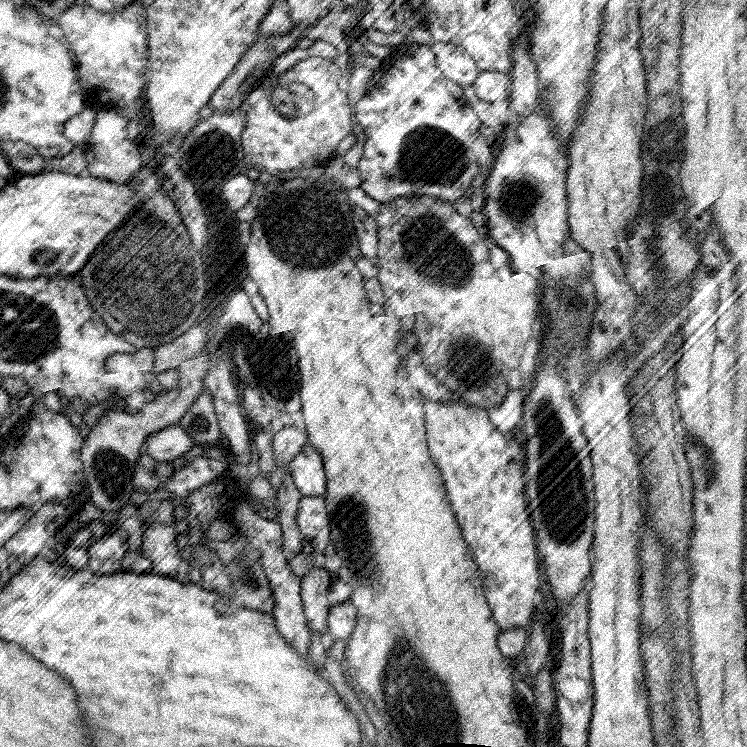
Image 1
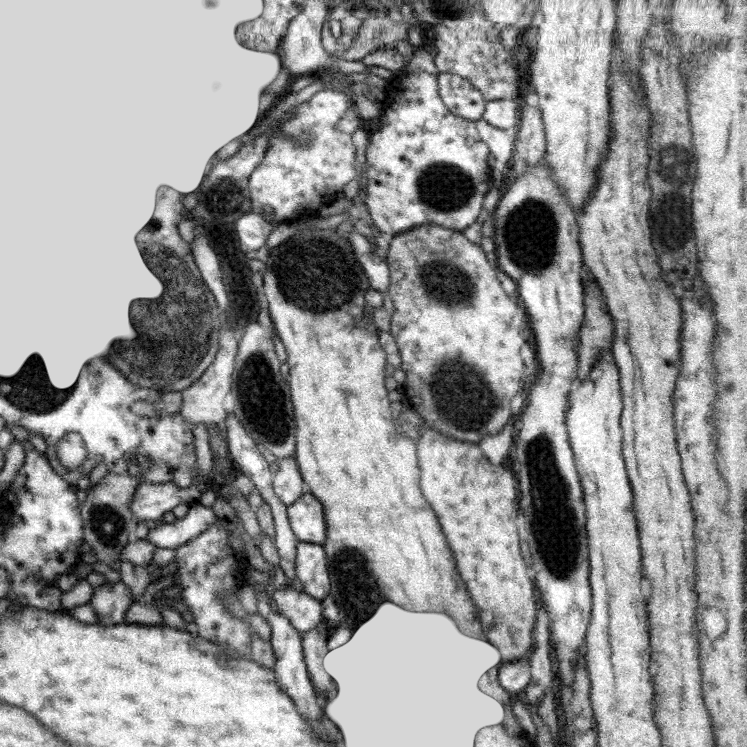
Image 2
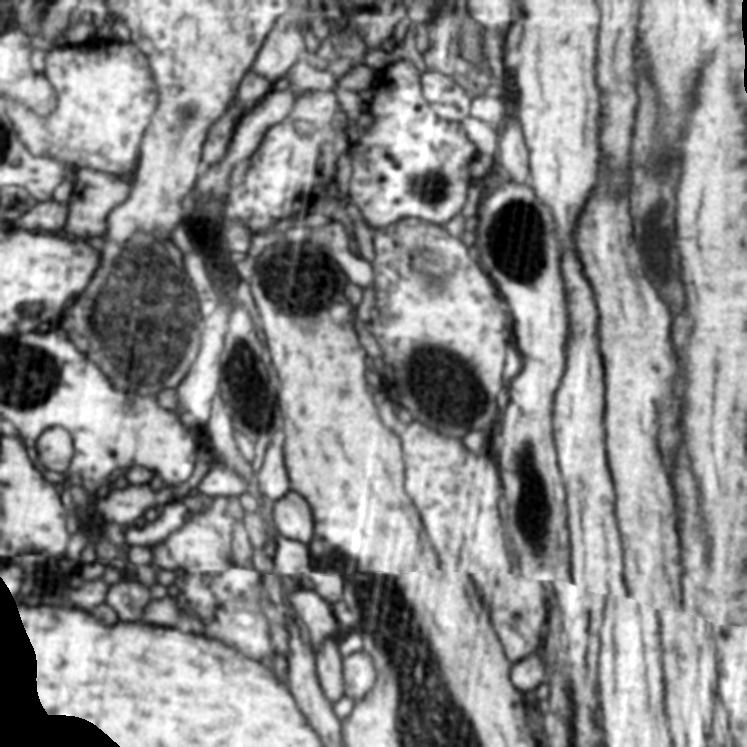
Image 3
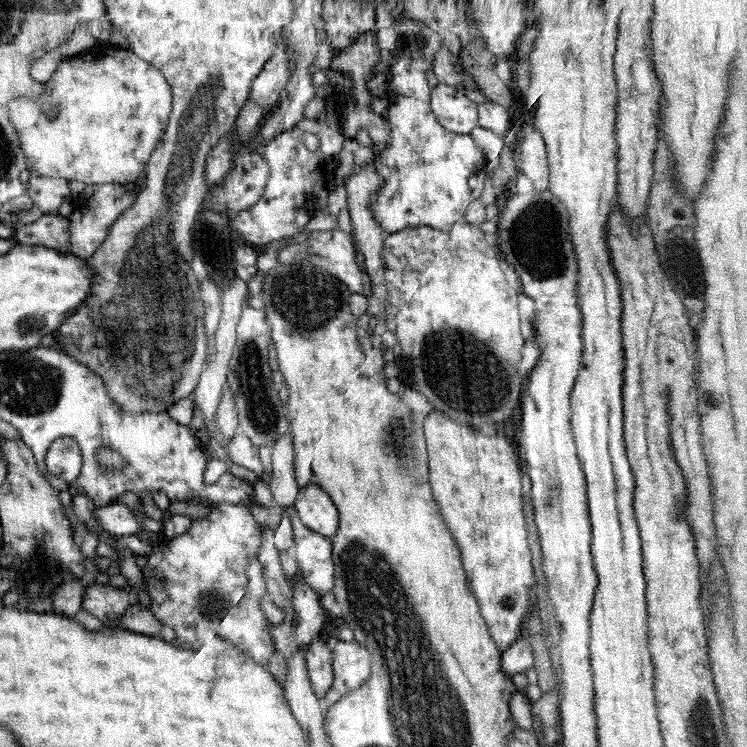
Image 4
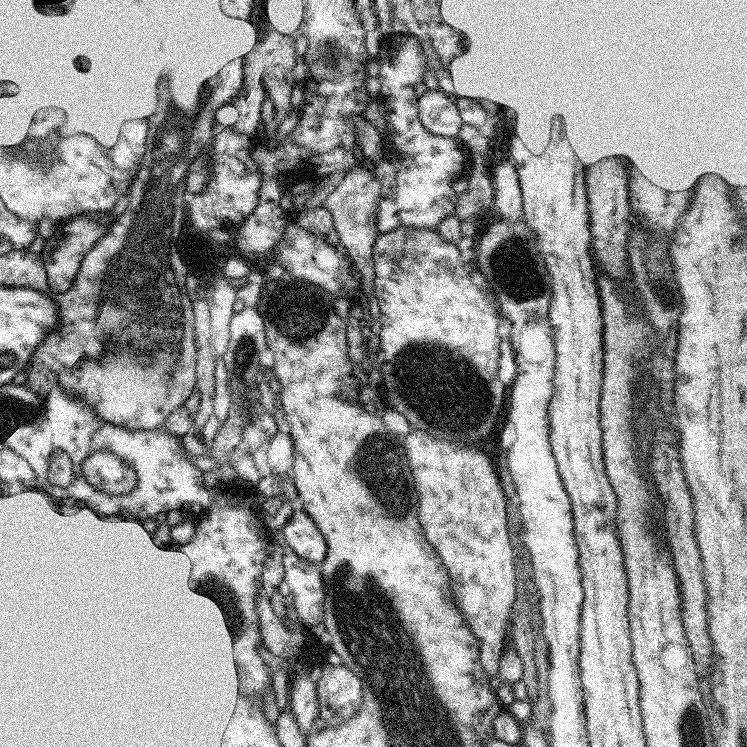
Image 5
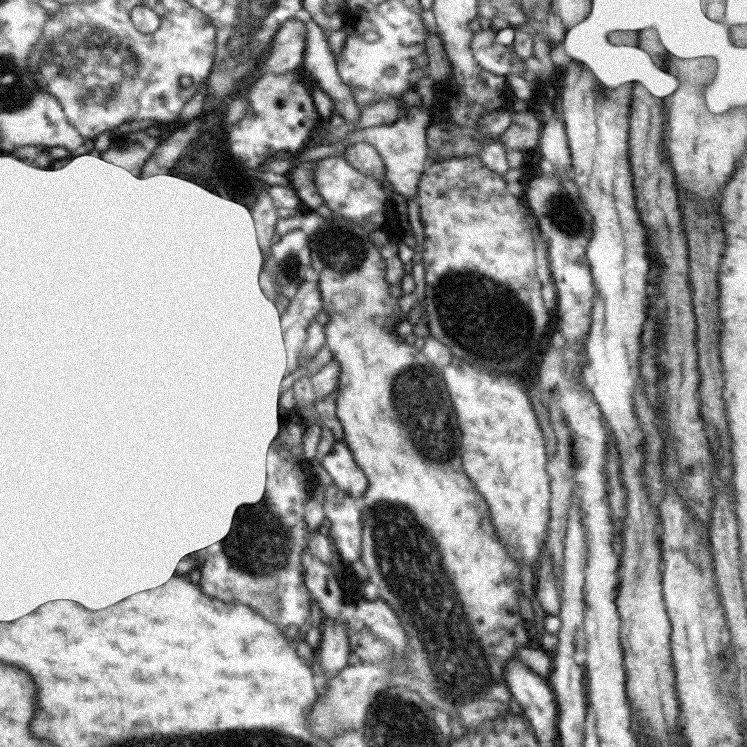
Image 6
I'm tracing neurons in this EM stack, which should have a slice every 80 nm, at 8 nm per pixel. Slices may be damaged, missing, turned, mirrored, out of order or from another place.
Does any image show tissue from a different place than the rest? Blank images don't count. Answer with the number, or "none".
none

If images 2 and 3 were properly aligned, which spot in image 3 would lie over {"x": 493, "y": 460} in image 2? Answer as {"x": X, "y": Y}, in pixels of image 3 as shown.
{"x": 478, "y": 458}

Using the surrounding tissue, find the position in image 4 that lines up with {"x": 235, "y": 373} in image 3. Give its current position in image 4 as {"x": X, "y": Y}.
{"x": 244, "y": 385}

